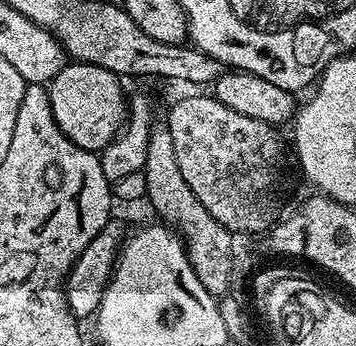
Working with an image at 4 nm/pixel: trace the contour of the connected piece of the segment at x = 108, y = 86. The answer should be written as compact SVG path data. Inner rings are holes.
M66 62L65 68L47 84L51 113L61 132L85 151L100 153L117 136L127 118L127 94L121 88L121 83L122 76L111 73L111 69L99 69L99 65L90 63Z

